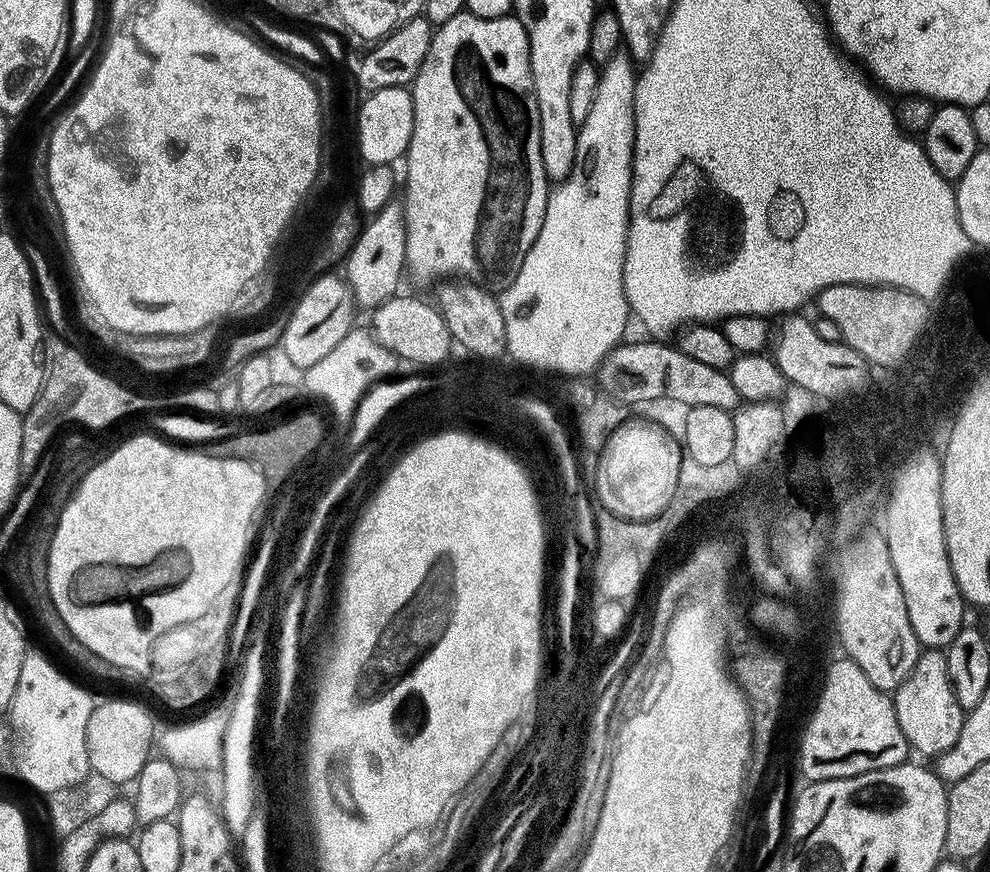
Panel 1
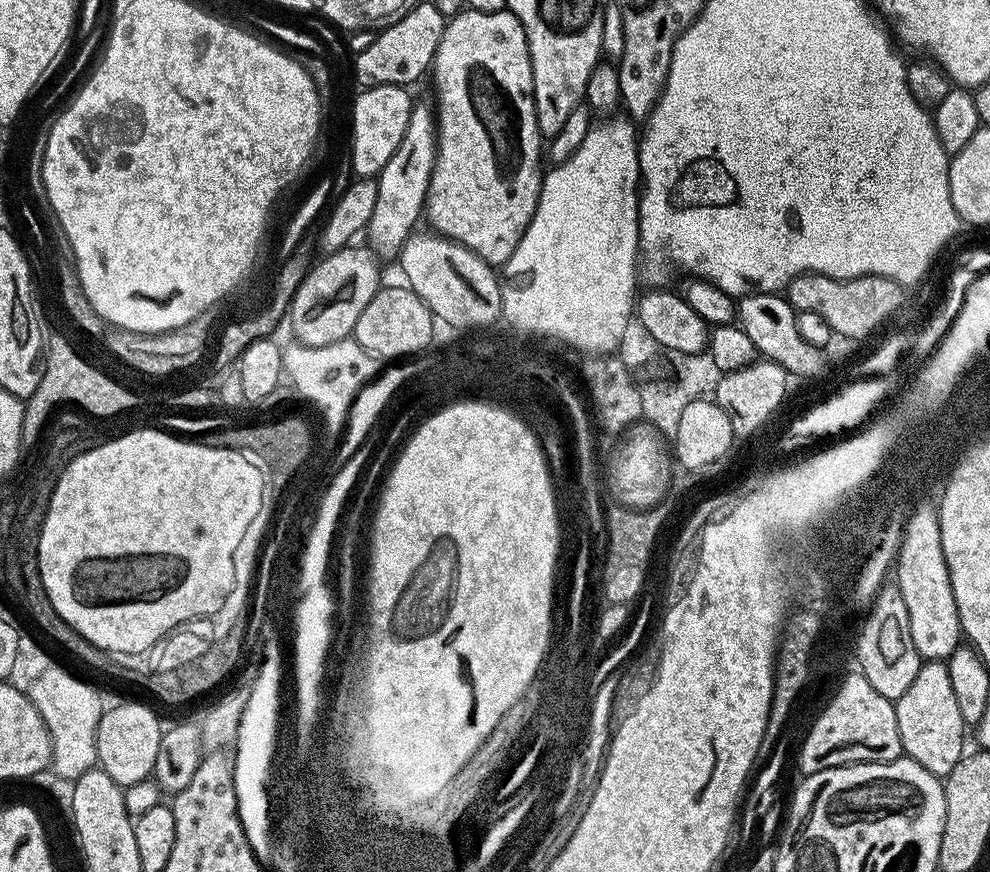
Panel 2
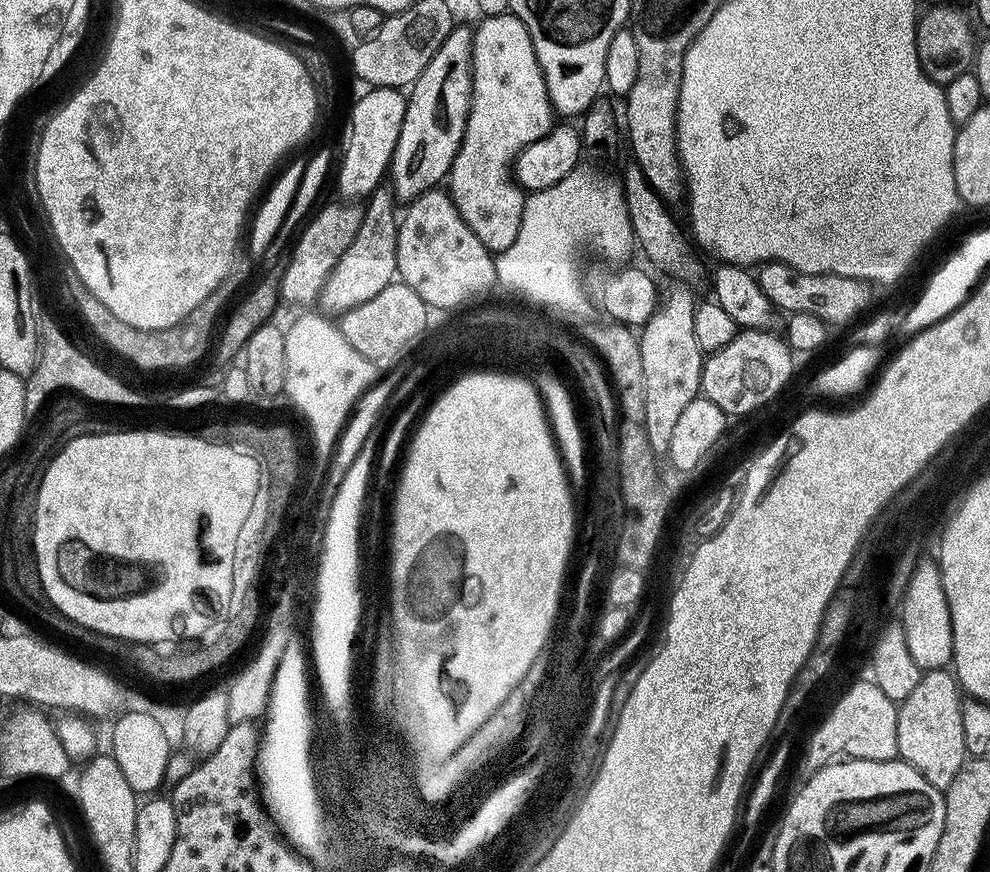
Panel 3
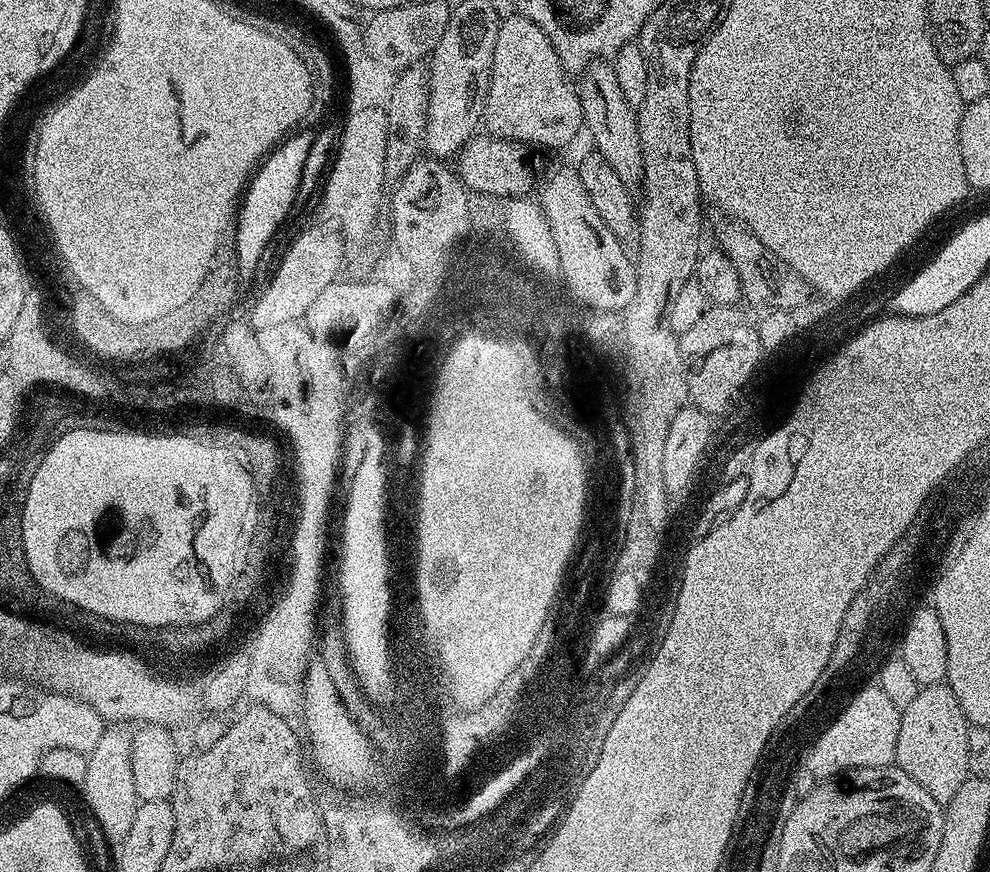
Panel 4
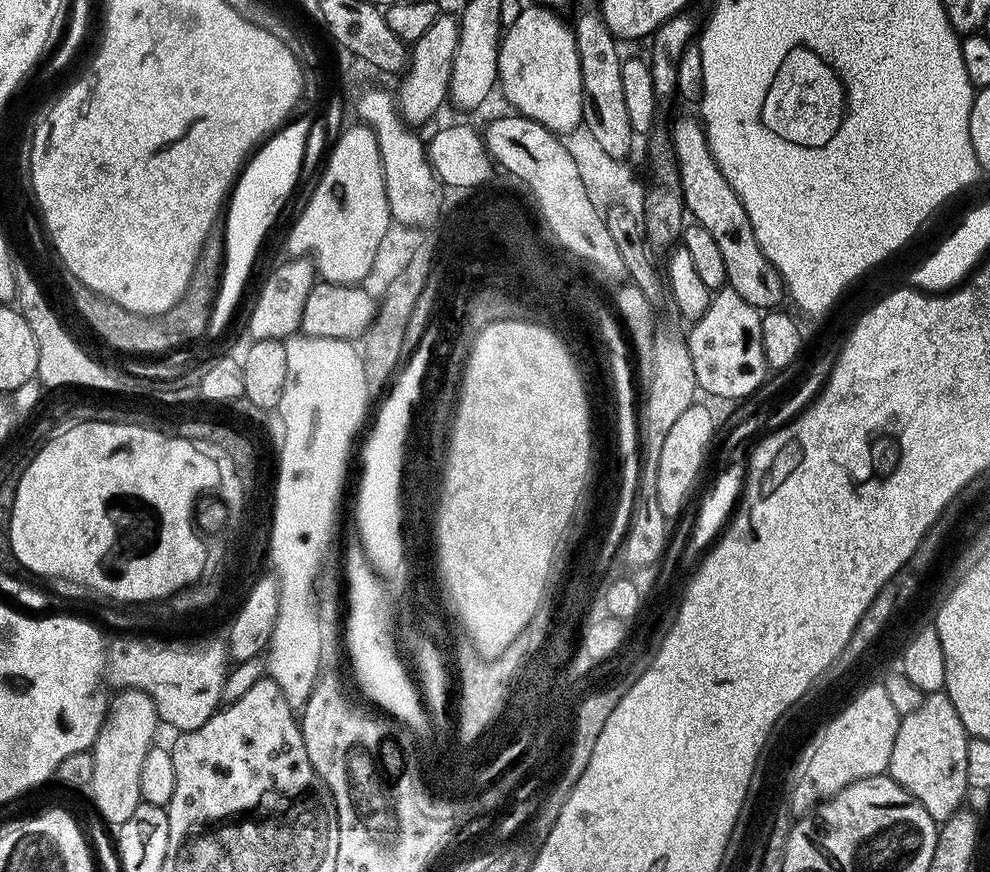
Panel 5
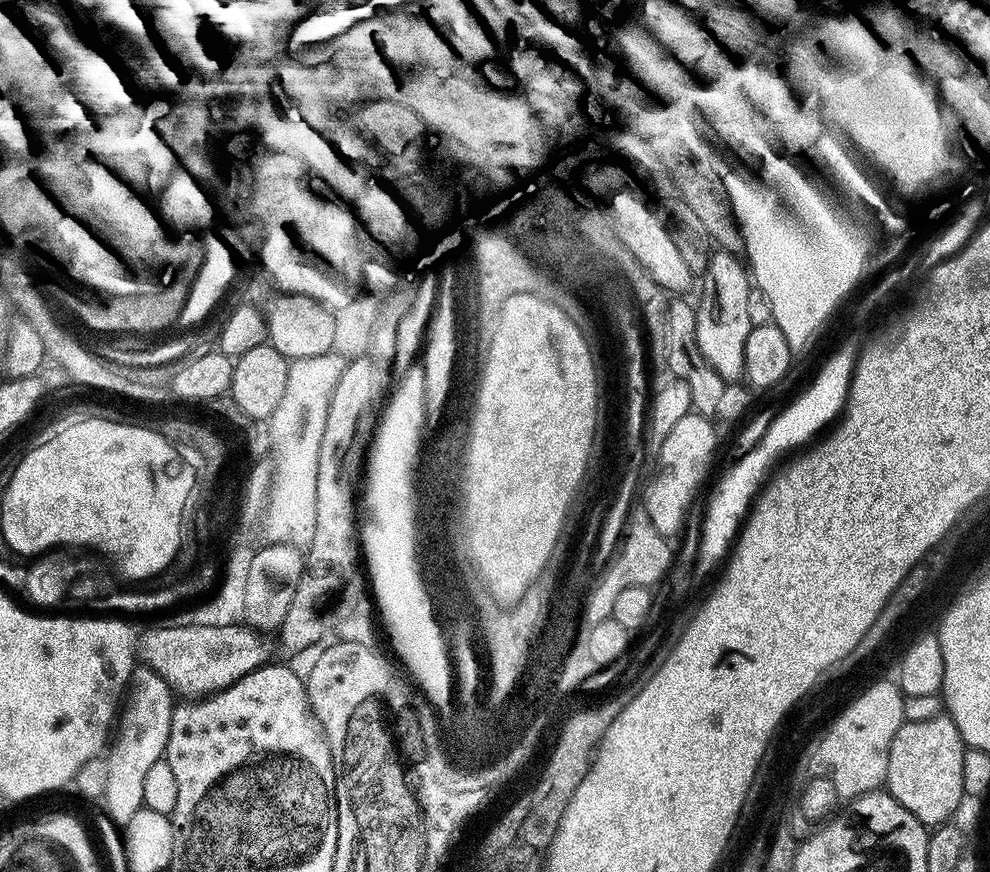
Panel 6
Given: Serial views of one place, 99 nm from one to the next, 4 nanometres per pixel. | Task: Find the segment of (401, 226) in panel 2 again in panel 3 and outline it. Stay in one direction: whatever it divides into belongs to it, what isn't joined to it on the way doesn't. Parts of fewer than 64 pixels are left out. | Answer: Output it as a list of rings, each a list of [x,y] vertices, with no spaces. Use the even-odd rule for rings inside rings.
[[[455,25],[438,53],[409,87],[402,130],[389,164],[388,180],[397,203],[409,204],[447,177],[460,149],[472,104],[473,27]]]

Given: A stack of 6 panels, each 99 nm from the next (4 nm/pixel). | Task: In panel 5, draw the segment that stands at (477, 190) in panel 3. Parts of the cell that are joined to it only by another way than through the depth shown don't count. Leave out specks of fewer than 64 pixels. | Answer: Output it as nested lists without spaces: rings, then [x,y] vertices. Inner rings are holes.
[[[526,6],[514,26],[510,26],[503,33],[500,42],[500,53],[497,58],[499,72],[498,88],[504,91],[508,99],[509,109],[515,110],[519,115],[537,120],[551,132],[567,134],[581,127],[584,118],[584,91],[582,90],[582,66],[578,60],[576,49],[576,33],[559,20],[557,13],[551,8],[543,6]]]

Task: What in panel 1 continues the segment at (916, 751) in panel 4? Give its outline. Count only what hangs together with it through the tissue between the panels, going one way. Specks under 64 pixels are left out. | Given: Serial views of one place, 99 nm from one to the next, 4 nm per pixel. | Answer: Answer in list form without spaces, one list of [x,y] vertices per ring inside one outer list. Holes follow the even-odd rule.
[[[940,650],[921,651],[914,670],[899,684],[892,696],[892,705],[898,714],[898,726],[906,734],[909,745],[924,756],[935,758],[941,756],[962,734],[966,711],[959,705],[947,672],[947,658]]]

